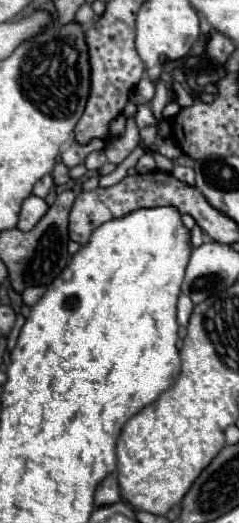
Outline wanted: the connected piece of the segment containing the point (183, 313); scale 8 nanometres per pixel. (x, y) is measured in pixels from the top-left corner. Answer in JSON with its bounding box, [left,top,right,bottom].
[177,294,193,326]

